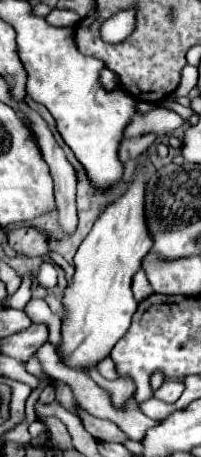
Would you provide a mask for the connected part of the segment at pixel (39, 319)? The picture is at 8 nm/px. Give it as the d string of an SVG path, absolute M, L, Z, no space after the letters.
M31 299L25 305L25 311L29 313L29 317L35 319L35 323L45 323L49 327L49 341L57 347L59 339L61 339L61 319L59 319L59 315L55 315L43 299Z

